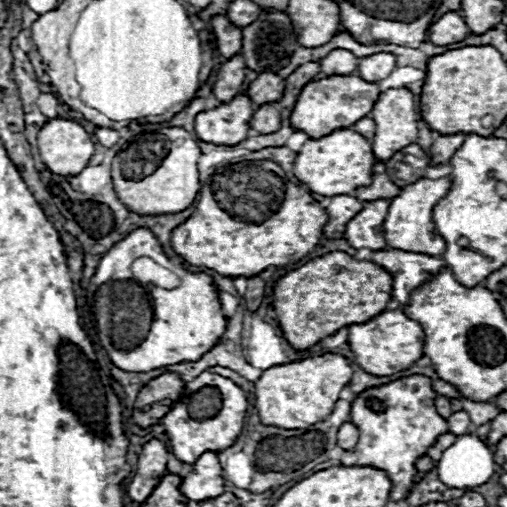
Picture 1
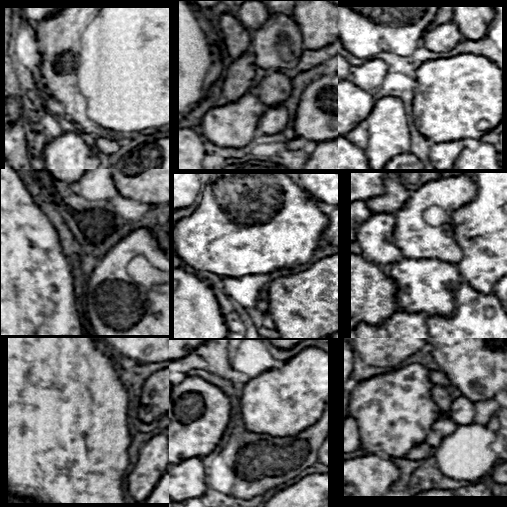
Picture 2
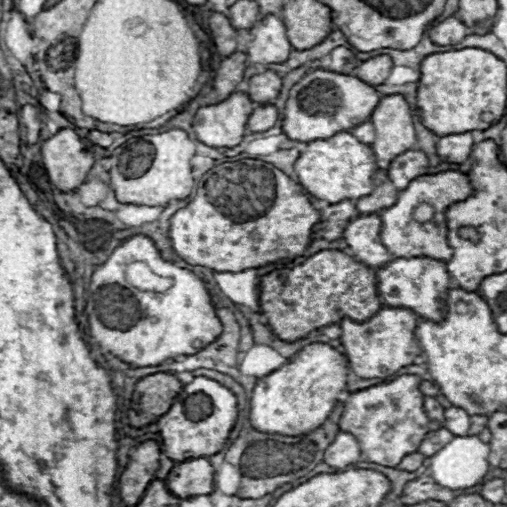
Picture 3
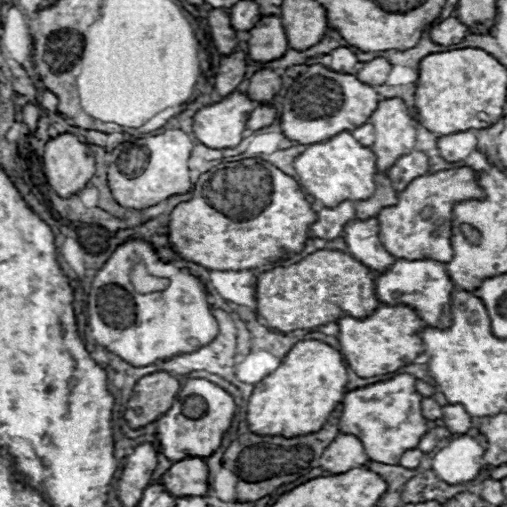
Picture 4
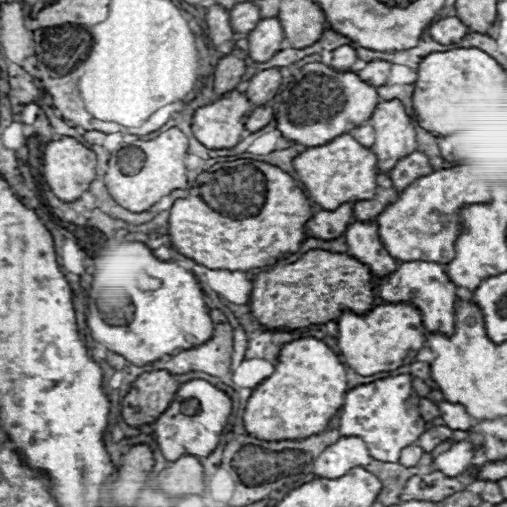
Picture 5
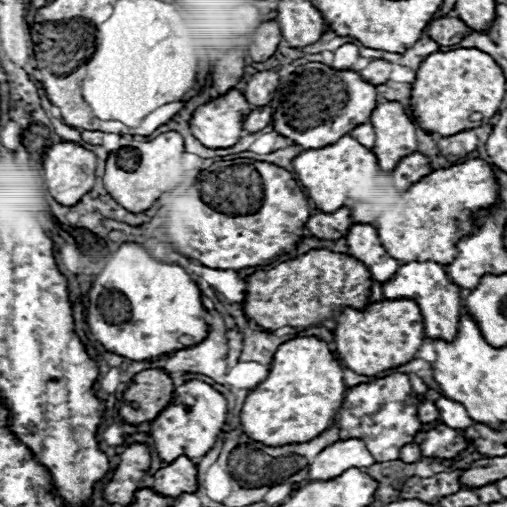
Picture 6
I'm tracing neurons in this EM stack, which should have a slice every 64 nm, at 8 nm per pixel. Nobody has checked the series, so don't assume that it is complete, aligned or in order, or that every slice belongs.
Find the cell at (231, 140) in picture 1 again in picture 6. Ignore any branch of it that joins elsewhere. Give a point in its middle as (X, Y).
(219, 124)

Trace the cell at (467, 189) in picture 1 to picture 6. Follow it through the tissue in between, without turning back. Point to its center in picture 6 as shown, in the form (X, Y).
(483, 254)

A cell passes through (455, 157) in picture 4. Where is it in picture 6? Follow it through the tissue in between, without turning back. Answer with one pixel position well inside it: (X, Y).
(454, 148)

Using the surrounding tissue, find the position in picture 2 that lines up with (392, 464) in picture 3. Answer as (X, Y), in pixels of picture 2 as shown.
(397, 453)

